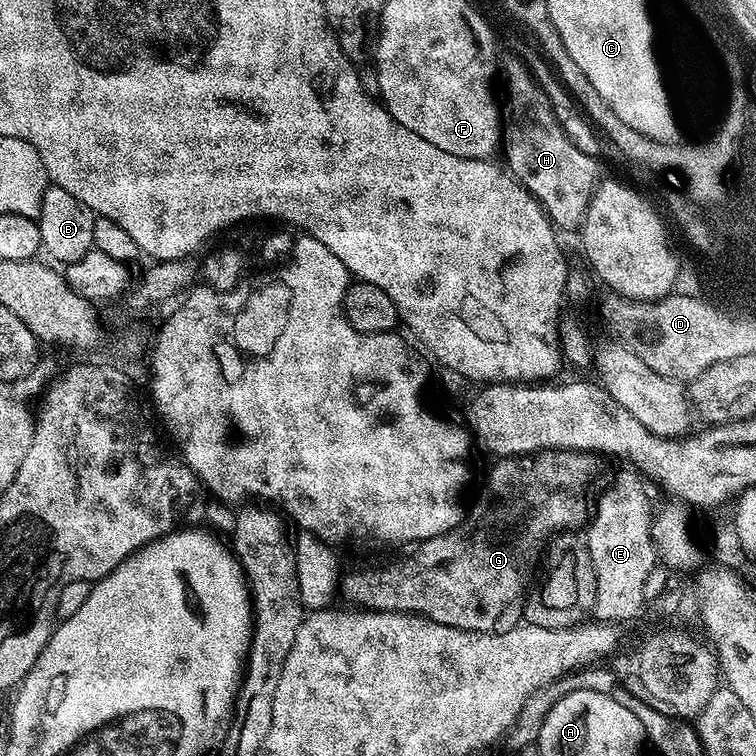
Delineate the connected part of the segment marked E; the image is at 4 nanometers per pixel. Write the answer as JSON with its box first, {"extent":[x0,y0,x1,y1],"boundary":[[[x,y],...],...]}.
{"extent":[586,470,658,622],"boundary":[[[635,470],[627,471],[618,473],[616,481],[597,500],[595,497],[594,511],[586,524],[586,547],[596,575],[596,600],[592,612],[600,622],[632,620],[640,610],[642,612],[646,604],[644,583],[652,567],[658,564],[656,545],[650,539],[657,485]]]}

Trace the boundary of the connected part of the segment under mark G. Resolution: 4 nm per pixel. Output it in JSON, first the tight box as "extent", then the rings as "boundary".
{"extent":[338,450,597,632],"boundary":[[[554,450],[553,452],[535,452],[529,456],[506,456],[495,461],[496,464],[488,472],[484,480],[484,489],[480,497],[472,504],[472,509],[467,509],[466,515],[461,519],[454,530],[450,530],[441,536],[435,536],[429,540],[419,541],[415,545],[413,556],[400,560],[394,564],[388,564],[385,568],[374,568],[362,572],[345,571],[340,578],[338,589],[339,599],[349,600],[351,607],[356,610],[367,610],[369,612],[410,612],[417,616],[424,616],[439,624],[445,624],[451,628],[464,628],[468,632],[505,632],[517,627],[525,619],[524,602],[528,599],[530,585],[534,580],[534,573],[542,560],[542,553],[552,537],[564,533],[571,533],[576,527],[583,525],[590,516],[590,496],[588,500],[588,483],[596,472],[597,457],[590,452],[567,452],[566,450]]]}

